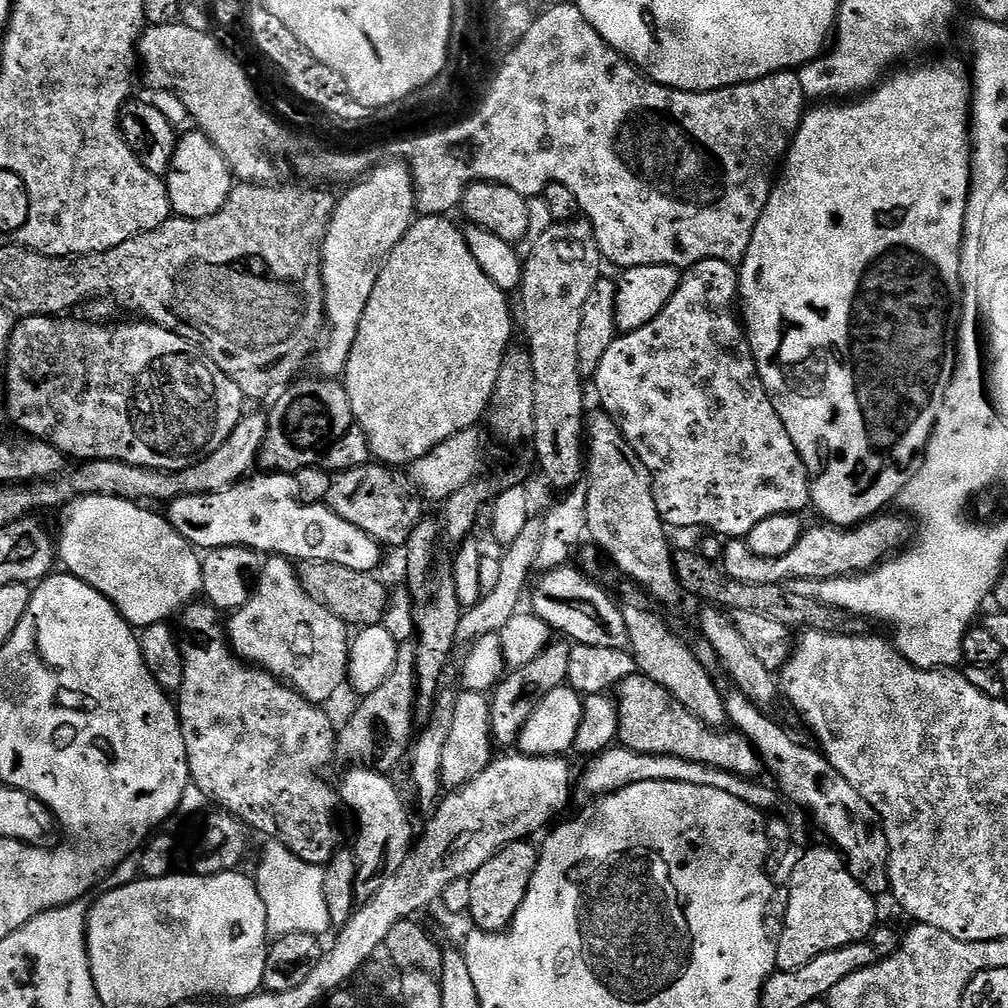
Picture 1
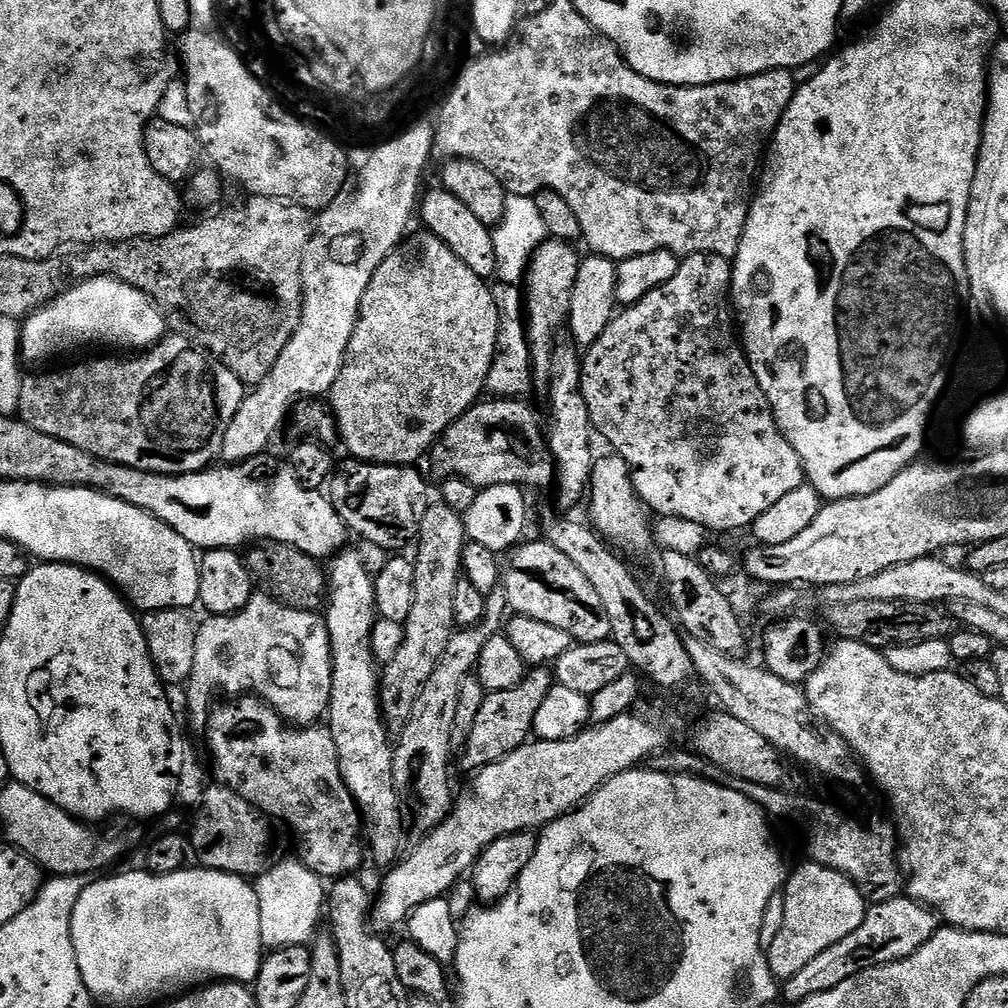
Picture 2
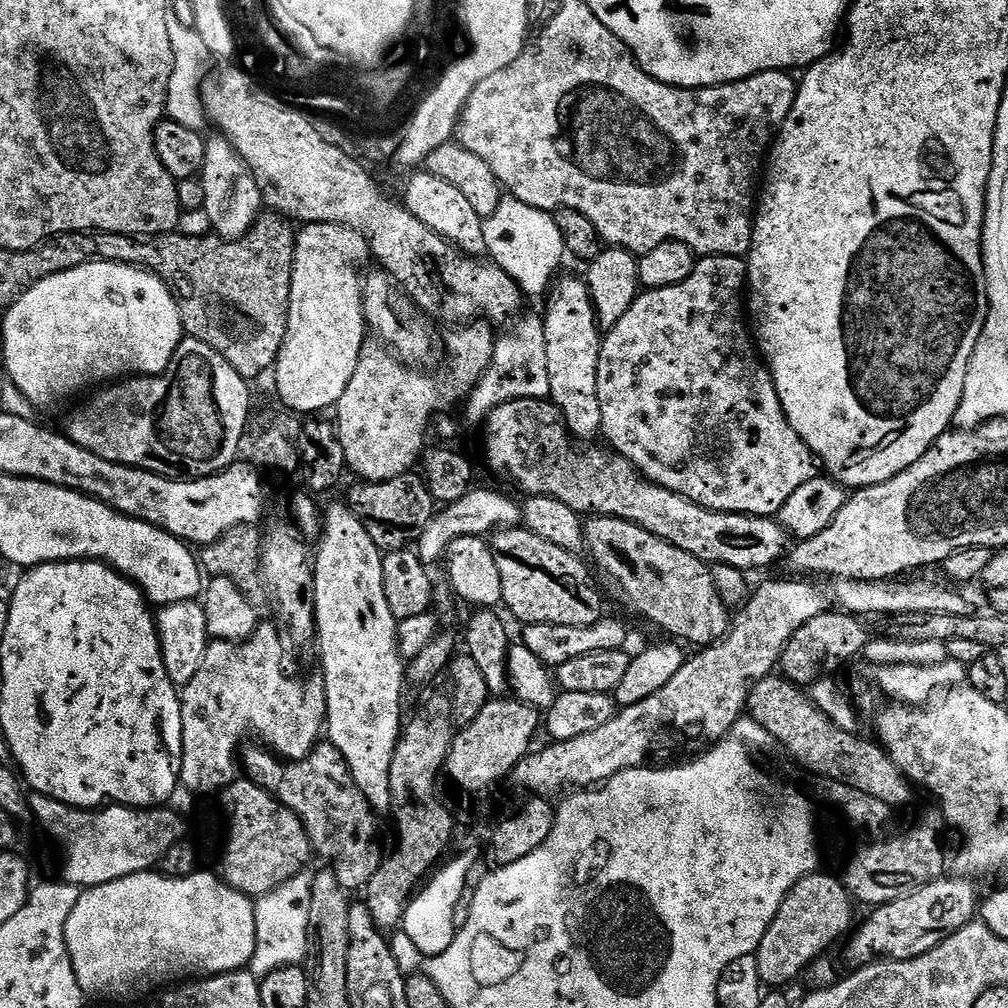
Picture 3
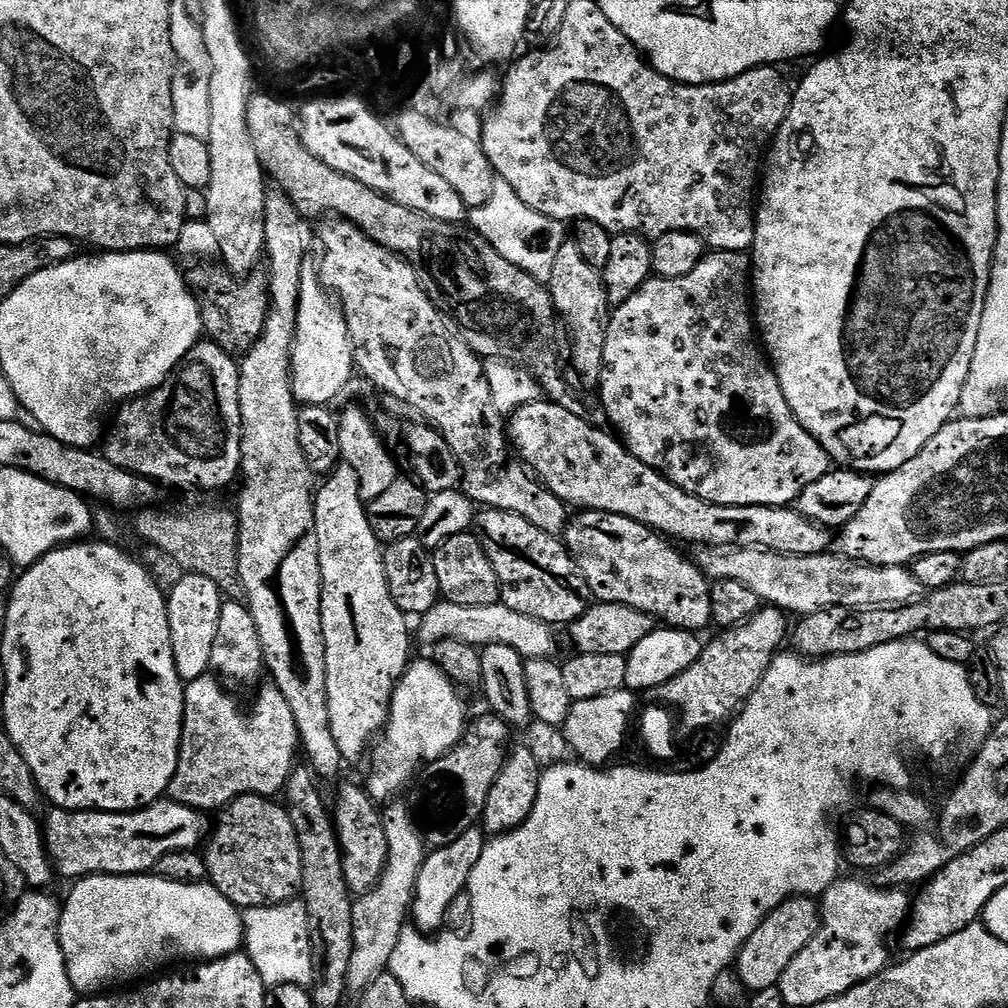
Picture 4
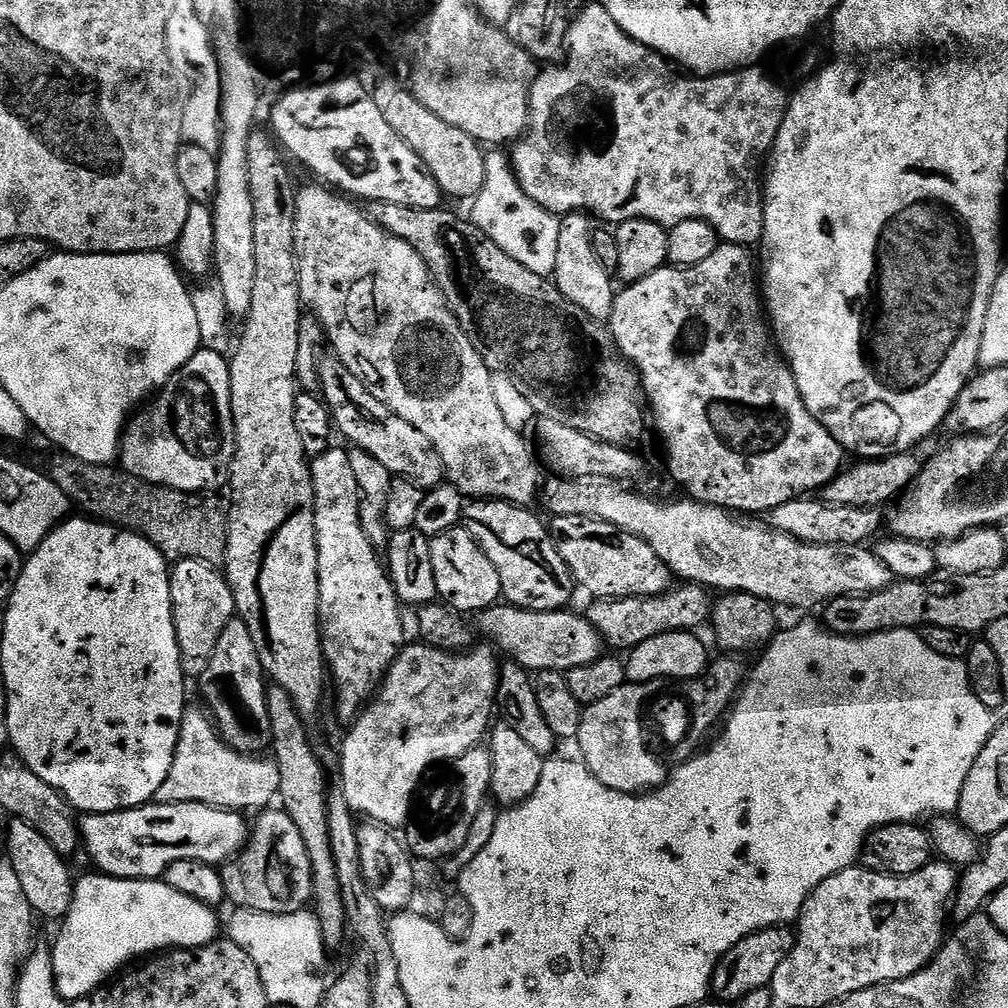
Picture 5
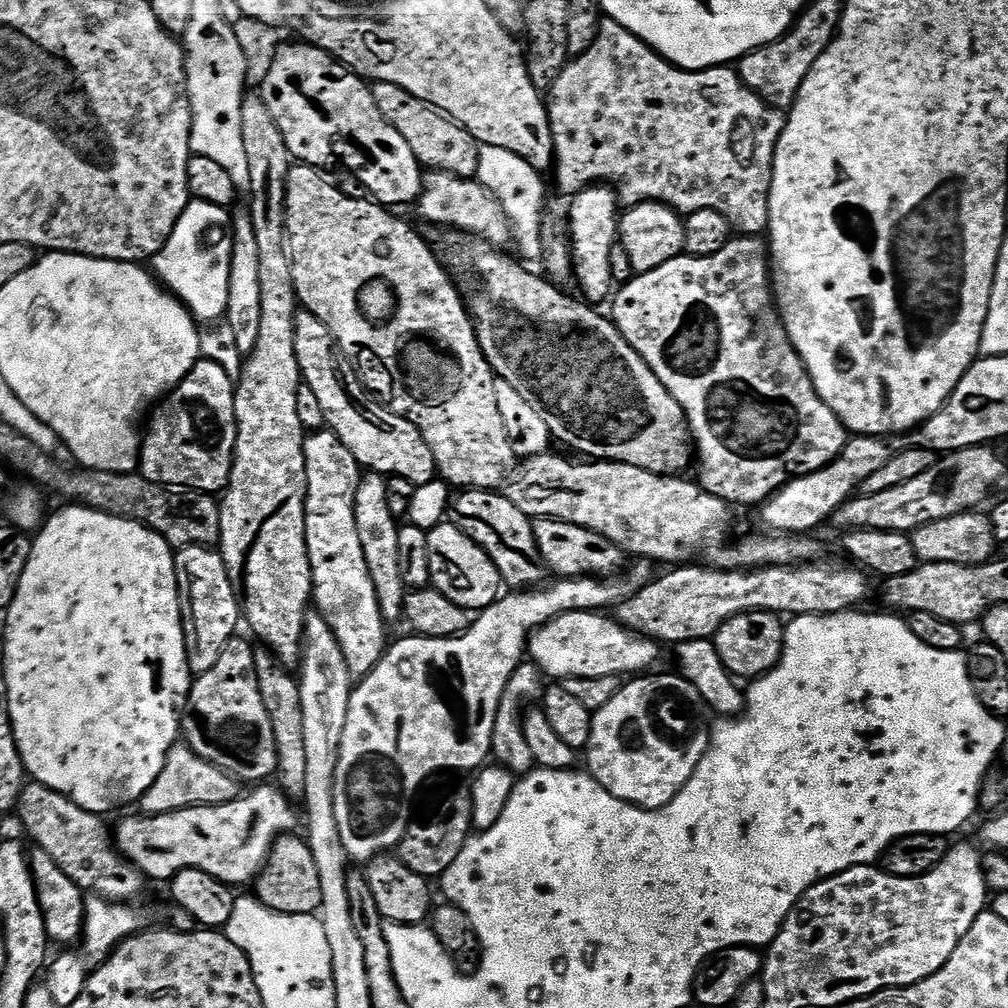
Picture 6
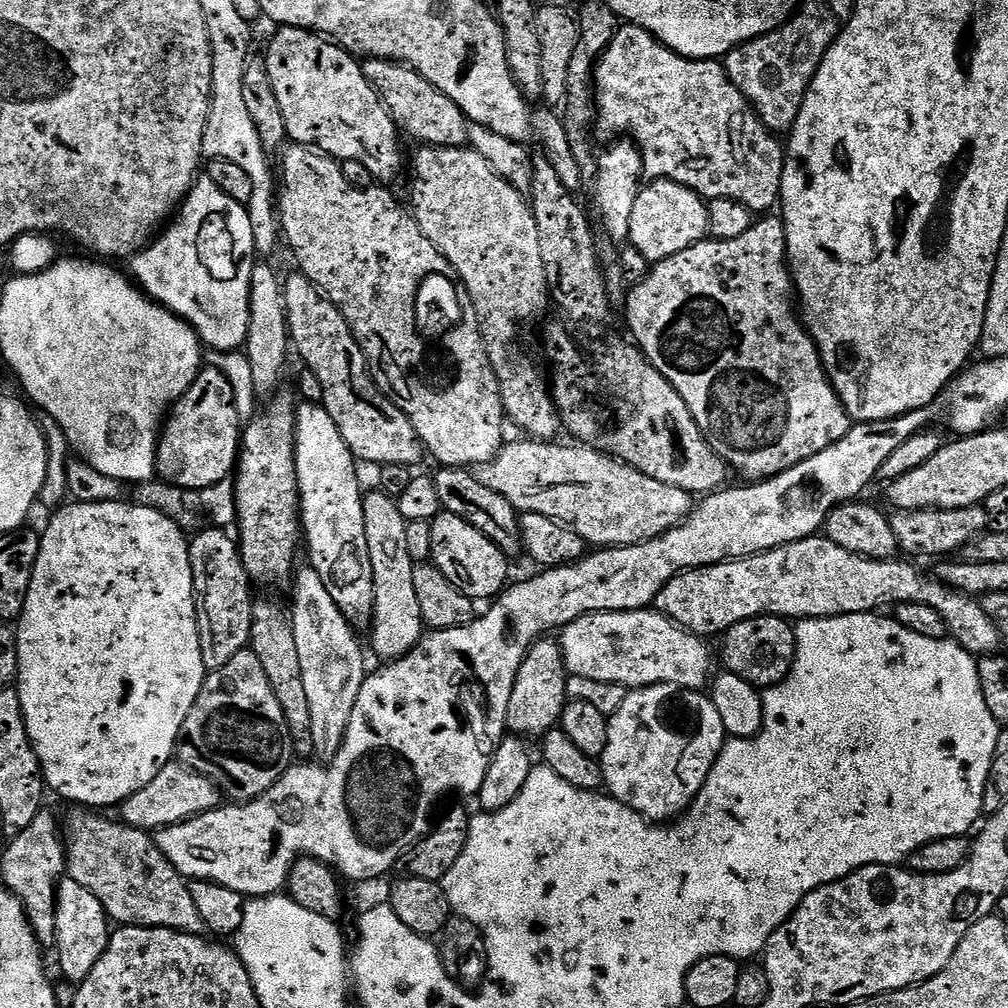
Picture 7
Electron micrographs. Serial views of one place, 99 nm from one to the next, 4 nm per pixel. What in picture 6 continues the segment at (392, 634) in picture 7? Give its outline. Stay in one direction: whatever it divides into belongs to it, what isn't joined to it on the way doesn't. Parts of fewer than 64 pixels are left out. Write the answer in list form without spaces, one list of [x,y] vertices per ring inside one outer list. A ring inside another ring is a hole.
[[[368,474],[361,479],[356,491],[354,518],[358,526],[358,538],[362,541],[362,554],[366,554],[366,566],[370,566],[370,578],[378,594],[378,604],[385,621],[400,620],[404,614],[406,585],[402,578],[402,566],[398,558],[398,534],[401,525],[390,510],[388,480],[379,474]]]

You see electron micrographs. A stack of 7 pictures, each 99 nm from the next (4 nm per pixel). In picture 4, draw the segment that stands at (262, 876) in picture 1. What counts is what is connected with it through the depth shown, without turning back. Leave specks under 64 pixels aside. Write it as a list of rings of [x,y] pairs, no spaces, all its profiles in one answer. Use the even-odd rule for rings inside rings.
[[[299,899],[286,904],[267,904],[265,908],[245,908],[244,943],[246,954],[254,962],[265,985],[298,984],[312,975],[312,946],[302,930],[302,904]]]

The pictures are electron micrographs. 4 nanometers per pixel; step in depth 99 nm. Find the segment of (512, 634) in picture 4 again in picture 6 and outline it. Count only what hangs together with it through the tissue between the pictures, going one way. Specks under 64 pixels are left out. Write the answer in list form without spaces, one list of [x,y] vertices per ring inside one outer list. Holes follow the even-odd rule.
[[[567,612],[544,624],[532,633],[526,649],[531,663],[537,664],[545,677],[556,682],[570,678],[632,678],[647,673],[656,664],[662,651],[657,641],[637,636],[608,614]]]

